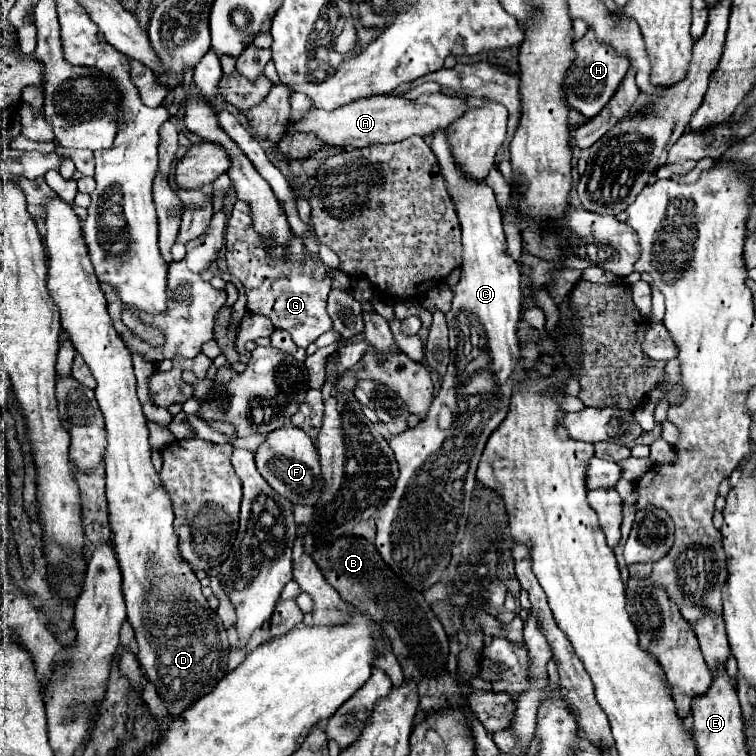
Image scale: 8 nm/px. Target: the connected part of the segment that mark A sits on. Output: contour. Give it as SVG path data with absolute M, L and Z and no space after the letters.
M423 94L415 100L407 100L403 96L371 96L367 100L357 100L355 104L347 104L335 112L323 112L323 110L311 110L305 114L295 128L299 132L315 132L319 140L323 140L327 146L373 146L373 144L387 144L387 142L401 142L409 136L433 136L435 132L445 130L449 124L453 124L457 118L461 118L467 112L465 100L457 96L445 96L445 94Z

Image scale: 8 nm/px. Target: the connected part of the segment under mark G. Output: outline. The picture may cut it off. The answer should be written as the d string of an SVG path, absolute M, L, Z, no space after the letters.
M237 200L225 228L225 250L227 250L225 260L231 276L237 278L245 288L249 312L267 316L275 328L287 330L293 342L301 348L307 348L323 332L333 328L331 318L325 310L327 294L331 290L329 268L325 268L323 264L319 264L319 260L309 256L299 236L291 238L291 244L287 246L289 254L285 262L283 258L275 260L267 252L267 246L259 238L257 230L253 228L249 204Z

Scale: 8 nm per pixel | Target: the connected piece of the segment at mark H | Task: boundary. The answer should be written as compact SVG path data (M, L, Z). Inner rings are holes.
M591 28L587 30L587 34L581 40L575 42L575 52L577 52L577 58L565 78L565 94L567 94L567 102L571 108L575 108L583 116L591 118L591 116L599 114L601 108L611 100L611 96L619 88L619 84L625 78L631 64L629 64L627 56L615 52L615 48L597 42L595 32Z

